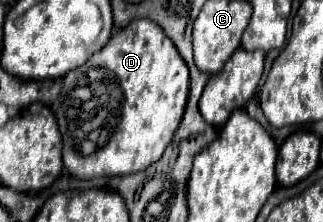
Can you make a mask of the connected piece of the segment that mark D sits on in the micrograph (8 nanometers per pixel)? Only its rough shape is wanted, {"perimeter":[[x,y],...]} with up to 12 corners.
{"perimeter":[[132,20],[64,76],[54,114],[76,178],[158,162],[188,66]]}

